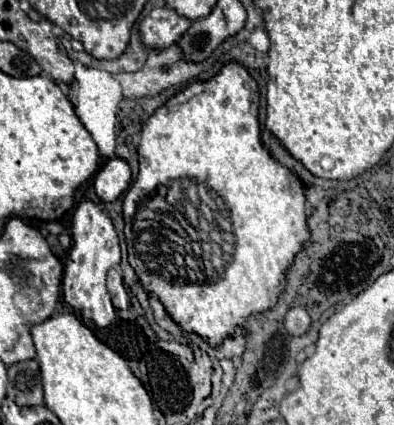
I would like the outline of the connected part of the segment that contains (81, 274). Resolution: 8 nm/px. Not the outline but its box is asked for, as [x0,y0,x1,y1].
[63,200,121,328]

